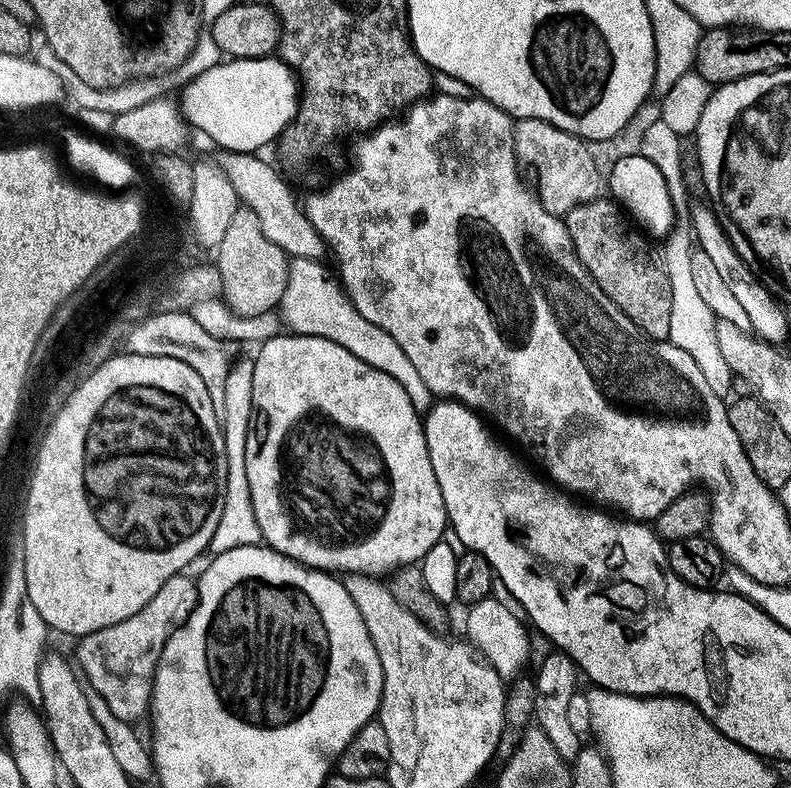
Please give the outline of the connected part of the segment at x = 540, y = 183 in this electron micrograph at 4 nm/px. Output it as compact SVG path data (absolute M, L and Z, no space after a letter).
M522 118L512 126L514 134L514 150L516 159L525 169L532 171L536 179L534 191L536 197L546 206L550 214L564 218L575 210L579 204L588 204L602 192L602 172L596 169L596 160L587 143L580 137L566 130L558 130L558 126L550 126L550 122L542 122L538 118Z

